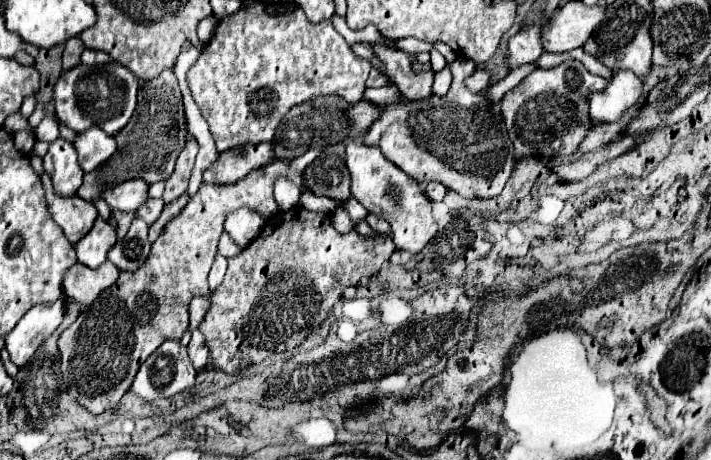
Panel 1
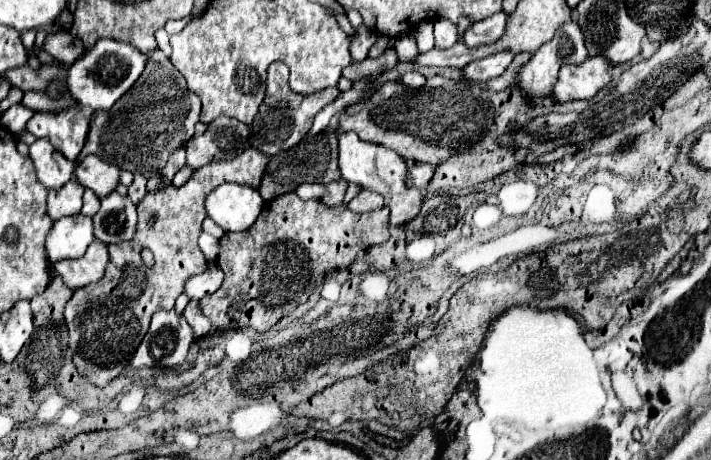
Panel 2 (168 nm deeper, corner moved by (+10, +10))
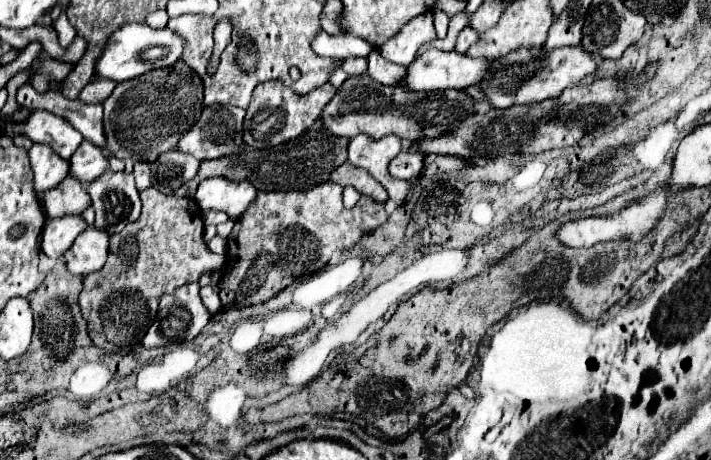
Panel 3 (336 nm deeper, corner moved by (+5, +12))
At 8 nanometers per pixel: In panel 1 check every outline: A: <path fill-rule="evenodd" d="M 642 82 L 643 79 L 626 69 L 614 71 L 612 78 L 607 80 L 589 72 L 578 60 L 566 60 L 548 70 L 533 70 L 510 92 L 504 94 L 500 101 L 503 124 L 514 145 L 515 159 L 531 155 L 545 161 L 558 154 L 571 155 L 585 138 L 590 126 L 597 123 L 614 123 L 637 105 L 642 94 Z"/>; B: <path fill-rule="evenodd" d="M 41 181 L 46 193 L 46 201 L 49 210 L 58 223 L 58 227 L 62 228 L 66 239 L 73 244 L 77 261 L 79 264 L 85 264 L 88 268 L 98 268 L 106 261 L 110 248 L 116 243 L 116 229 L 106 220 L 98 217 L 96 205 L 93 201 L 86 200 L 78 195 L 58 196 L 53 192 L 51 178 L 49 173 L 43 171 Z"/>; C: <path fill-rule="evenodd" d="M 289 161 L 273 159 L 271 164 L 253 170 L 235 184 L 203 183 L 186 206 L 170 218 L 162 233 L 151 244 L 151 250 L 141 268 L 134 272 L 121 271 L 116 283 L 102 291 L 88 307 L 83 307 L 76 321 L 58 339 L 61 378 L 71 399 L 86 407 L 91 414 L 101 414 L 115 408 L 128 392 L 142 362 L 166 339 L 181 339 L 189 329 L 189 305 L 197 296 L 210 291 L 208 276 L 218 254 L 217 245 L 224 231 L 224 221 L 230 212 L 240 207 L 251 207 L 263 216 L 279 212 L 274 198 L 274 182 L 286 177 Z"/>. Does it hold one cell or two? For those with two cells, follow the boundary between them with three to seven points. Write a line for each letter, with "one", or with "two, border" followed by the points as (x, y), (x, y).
A: two, border (607, 80), (604, 89), (594, 91), (587, 97), (587, 114), (593, 123)
B: two, border (98, 218), (93, 222), (89, 230), (73, 245)
C: one

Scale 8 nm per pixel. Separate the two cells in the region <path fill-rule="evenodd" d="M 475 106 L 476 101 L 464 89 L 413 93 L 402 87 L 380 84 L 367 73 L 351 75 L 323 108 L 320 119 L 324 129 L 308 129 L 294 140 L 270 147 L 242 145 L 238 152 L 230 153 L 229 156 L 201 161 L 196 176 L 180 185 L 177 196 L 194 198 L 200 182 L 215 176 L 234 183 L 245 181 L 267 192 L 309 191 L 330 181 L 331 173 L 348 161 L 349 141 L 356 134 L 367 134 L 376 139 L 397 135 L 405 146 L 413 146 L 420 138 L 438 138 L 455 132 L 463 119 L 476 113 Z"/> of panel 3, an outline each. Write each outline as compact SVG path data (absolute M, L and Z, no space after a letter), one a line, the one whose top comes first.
M367 73L351 75L323 108L320 119L324 129L335 136L354 138L356 134L382 138L397 135L405 146L420 138L438 138L455 132L460 122L476 113L476 101L467 92L456 89L413 93L398 86L386 86L372 80Z
M326 129L322 130L309 130L304 131L304 133L300 134L300 136L297 136L297 138L294 138L294 140L285 141L283 144L273 145L270 147L264 147L264 148L253 148L248 145L242 145L241 149L238 149L238 152L236 153L230 153L229 156L222 156L221 158L216 158L213 160L204 160L201 161L201 165L199 170L197 171L196 176L193 177L193 179L182 183L177 190L177 196L187 196L186 198L194 198L196 190L198 188L198 185L203 180L206 180L206 178L220 176L222 179L227 179L234 181L234 183L241 183L241 181L245 181L246 183L252 184L253 187L259 190L265 190L267 192L270 191L309 191L312 190L312 188L315 188L316 186L319 186L319 184L324 184L324 182L330 181L331 173L334 172L335 169L339 168L341 164L345 163L345 161L348 161L348 145L349 145L350 139L347 139L345 137L339 137L335 136L334 134L329 133L329 131L326 131Z

